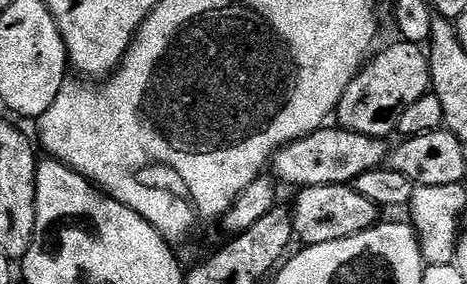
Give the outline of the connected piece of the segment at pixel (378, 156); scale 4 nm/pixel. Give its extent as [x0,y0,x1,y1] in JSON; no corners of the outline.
[273,127,388,187]

